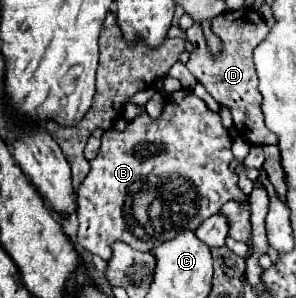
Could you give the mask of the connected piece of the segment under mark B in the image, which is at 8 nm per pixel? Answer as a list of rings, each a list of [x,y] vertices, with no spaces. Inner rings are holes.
[[[177,90],[173,94],[167,94],[165,96],[165,106],[163,106],[163,112],[159,118],[151,118],[147,116],[147,112],[141,112],[139,116],[135,116],[133,120],[127,122],[127,128],[121,132],[117,128],[109,128],[103,132],[103,142],[101,142],[101,148],[97,152],[97,156],[89,162],[91,164],[91,170],[89,174],[85,176],[85,180],[81,182],[81,186],[77,188],[77,216],[79,216],[79,234],[77,234],[77,244],[85,250],[89,250],[91,254],[97,254],[101,256],[103,260],[109,260],[111,258],[111,244],[115,240],[123,240],[127,242],[131,248],[137,248],[137,250],[143,250],[143,252],[149,252],[153,246],[159,246],[161,242],[169,240],[169,238],[175,238],[175,234],[179,234],[179,230],[197,230],[197,226],[219,212],[219,208],[229,202],[229,200],[235,200],[235,202],[249,202],[249,196],[243,194],[239,188],[237,188],[237,176],[229,170],[229,162],[233,160],[233,154],[231,154],[231,138],[229,138],[229,132],[223,128],[221,124],[221,118],[219,114],[211,112],[205,102],[201,98],[197,98],[191,90]]]

